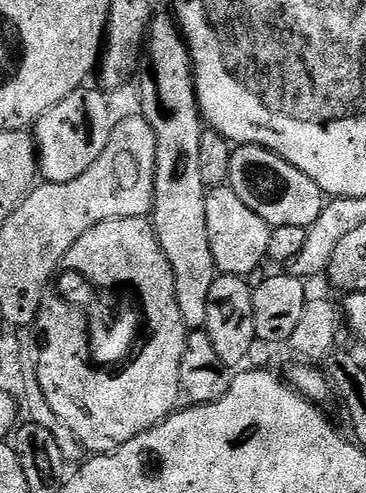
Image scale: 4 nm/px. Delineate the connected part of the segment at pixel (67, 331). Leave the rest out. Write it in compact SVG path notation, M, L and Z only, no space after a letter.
M139 216L138 218L118 218L117 220L107 220L98 226L94 226L90 230L86 230L86 234L82 234L82 238L78 238L78 242L74 242L74 246L70 246L70 250L64 255L63 267L70 271L76 271L82 274L91 282L99 282L104 284L133 284L136 287L136 292L140 295L140 300L144 303L144 308L148 311L148 320L146 316L146 330L148 326L148 341L144 345L139 345L138 351L131 357L130 362L125 363L119 370L105 370L103 367L94 366L89 359L89 321L84 318L85 314L79 307L68 304L66 301L59 298L48 298L44 301L43 308L36 315L34 325L35 331L40 331L40 348L38 352L37 362L37 382L42 388L42 393L45 394L46 402L50 406L50 410L54 410L54 414L58 414L58 418L62 418L62 422L66 426L70 426L70 430L74 434L74 438L78 438L78 442L84 447L85 453L99 454L102 452L116 452L118 446L130 444L134 438L147 434L151 428L155 428L163 420L169 419L172 413L177 411L178 404L176 399L181 399L180 379L178 378L178 366L182 366L182 354L186 350L186 338L189 334L189 329L182 322L182 314L178 310L178 298L174 290L174 274L170 270L170 262L166 262L166 254L162 250L162 246L156 237L156 229L153 228L151 219Z

